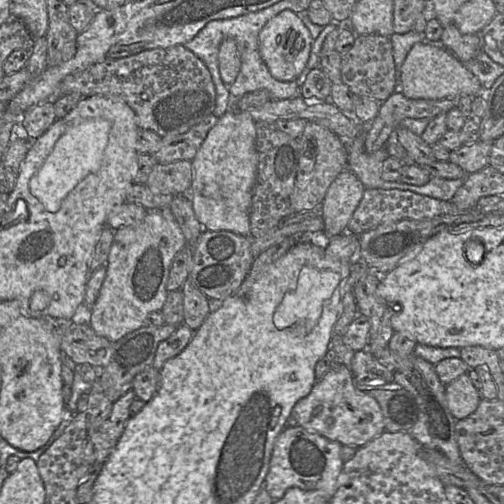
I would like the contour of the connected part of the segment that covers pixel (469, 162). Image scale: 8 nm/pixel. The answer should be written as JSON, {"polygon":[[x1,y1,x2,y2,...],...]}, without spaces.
{"polygon":[[478,140,466,143,450,151,449,162,460,166,466,174,471,174,489,165,491,141]]}

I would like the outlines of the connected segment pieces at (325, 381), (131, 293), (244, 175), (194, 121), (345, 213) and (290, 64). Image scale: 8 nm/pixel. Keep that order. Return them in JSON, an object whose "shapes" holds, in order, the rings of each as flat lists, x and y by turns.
{"shapes":[[[337,362,317,380,311,392,292,410,296,424,342,445,362,447,385,431,380,405,375,398,357,389,351,370]],[[149,209,142,221,116,230,104,282,85,319,95,333,115,343,145,326,150,313,162,310,172,261,185,246,185,236,170,209]],[[228,110,209,131,195,157,191,160,193,181,190,197,195,215,206,231,230,231,250,236,250,213,257,178,256,122,247,111]],[[182,44,144,50,128,57,95,63,83,71,66,76,57,86,54,95,45,102,54,103,59,97,71,93,79,93,83,97,120,97,132,108,139,128,151,130,161,138,187,132,213,114,216,106,216,90,209,70,201,59]],[[349,168,340,172,331,183,322,203,323,232,328,238,347,231,365,190,364,184]],[[287,9,271,18,258,35,259,53,270,74,278,81,295,81,305,69,314,39,302,19]]]}

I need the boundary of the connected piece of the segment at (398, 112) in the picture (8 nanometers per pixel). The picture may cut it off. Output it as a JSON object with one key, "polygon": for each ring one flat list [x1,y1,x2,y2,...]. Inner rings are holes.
{"polygon":[[402,92,392,93,380,106,367,132,364,148,370,154,381,149,404,118,429,118,446,114,455,107,455,98,441,100,410,99]]}

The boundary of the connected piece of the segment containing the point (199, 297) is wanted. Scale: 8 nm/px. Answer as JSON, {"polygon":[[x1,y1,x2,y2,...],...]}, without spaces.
{"polygon":[[190,277,183,283,181,291,183,293,184,308,183,324,187,325,192,331,196,331,211,313,214,305,196,287]]}

